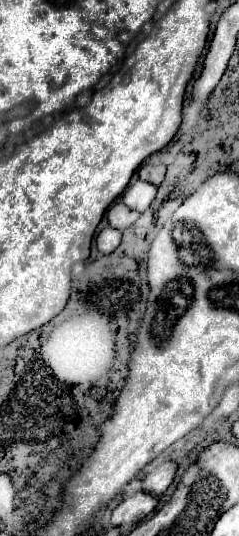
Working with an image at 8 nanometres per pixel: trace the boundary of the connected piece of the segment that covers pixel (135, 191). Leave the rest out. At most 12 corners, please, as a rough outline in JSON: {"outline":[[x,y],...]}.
{"outline":[[137,179],[121,195],[129,209],[143,213],[157,187]]}

